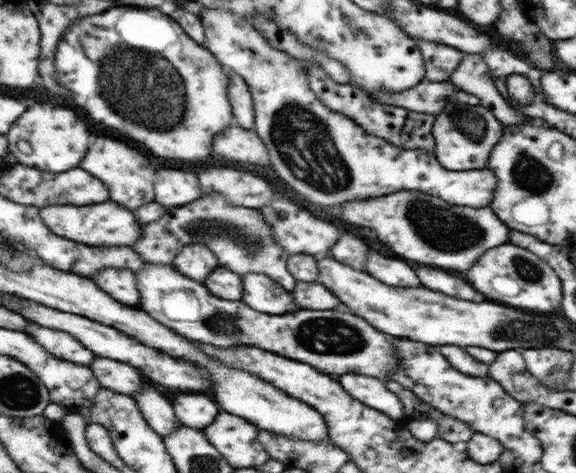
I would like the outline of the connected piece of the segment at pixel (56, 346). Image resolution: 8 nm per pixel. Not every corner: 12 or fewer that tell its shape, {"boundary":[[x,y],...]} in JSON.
{"boundary":[[43,328],[31,334],[59,358],[89,364],[97,357],[69,332]]}

